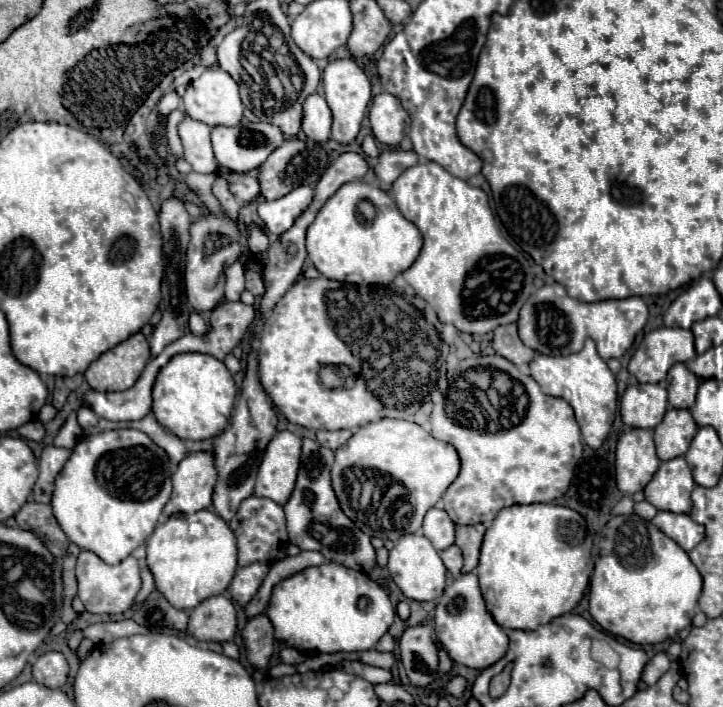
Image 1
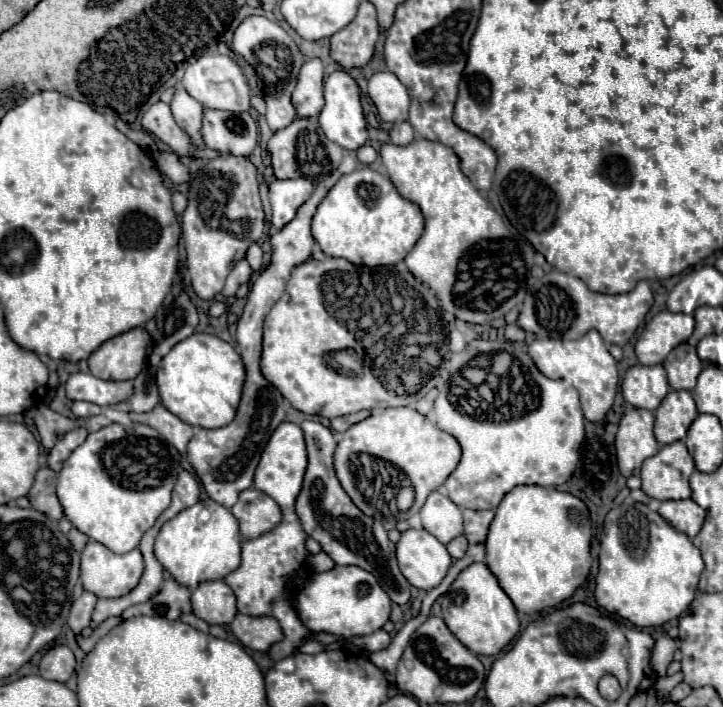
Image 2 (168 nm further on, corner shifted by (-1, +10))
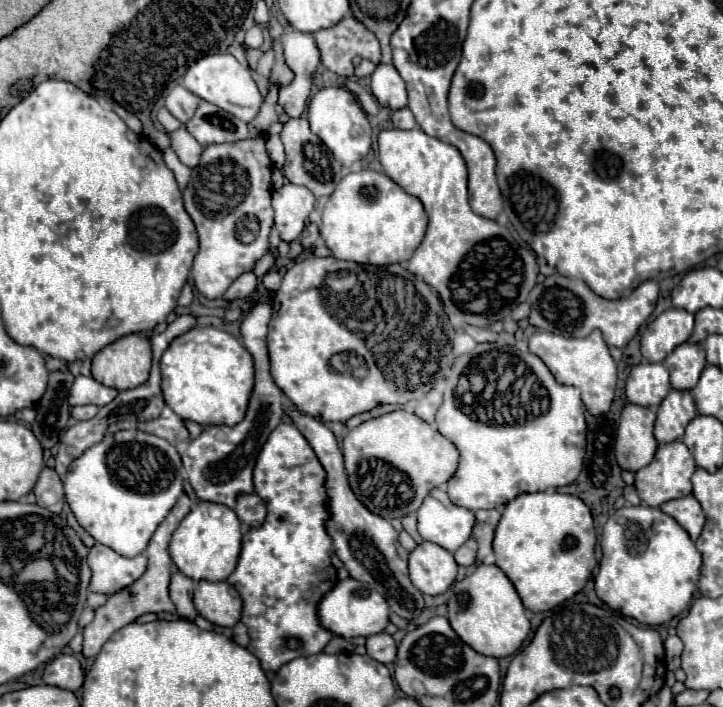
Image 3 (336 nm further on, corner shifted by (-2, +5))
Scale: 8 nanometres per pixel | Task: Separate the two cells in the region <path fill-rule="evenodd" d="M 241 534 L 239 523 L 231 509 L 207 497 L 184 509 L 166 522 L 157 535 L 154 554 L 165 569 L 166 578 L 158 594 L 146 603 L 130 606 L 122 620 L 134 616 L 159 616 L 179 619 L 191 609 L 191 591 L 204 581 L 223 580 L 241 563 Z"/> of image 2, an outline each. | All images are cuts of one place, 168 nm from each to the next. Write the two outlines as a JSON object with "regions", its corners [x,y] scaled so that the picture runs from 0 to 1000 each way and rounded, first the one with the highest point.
{"regions":[[[[282,702],[270,714],[254,720],[225,743],[214,764],[213,784],[228,805],[230,813],[238,815],[245,825],[256,827],[264,837],[282,822],[308,820],[329,805],[333,796],[333,764],[331,740],[320,720]]],[[[230,813],[219,840],[202,853],[180,857],[170,866],[167,876],[173,877],[185,871],[220,871],[242,877],[264,864],[263,833],[245,825],[238,815]]]]}

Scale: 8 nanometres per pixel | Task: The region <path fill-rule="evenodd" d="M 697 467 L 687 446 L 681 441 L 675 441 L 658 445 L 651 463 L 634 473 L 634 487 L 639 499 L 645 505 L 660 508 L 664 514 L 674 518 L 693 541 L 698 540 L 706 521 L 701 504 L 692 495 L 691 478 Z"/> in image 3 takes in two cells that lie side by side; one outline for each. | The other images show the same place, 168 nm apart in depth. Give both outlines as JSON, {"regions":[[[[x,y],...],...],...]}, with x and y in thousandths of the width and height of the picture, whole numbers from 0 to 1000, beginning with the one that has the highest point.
{"regions":[[[[945,625],[910,629],[900,655],[877,669],[877,689],[884,706],[895,716],[913,719],[918,710],[957,700],[956,676],[964,661],[959,644]]],[[[959,700],[918,710],[913,721],[932,733],[959,765],[965,764],[975,743],[976,730],[970,713]]]]}

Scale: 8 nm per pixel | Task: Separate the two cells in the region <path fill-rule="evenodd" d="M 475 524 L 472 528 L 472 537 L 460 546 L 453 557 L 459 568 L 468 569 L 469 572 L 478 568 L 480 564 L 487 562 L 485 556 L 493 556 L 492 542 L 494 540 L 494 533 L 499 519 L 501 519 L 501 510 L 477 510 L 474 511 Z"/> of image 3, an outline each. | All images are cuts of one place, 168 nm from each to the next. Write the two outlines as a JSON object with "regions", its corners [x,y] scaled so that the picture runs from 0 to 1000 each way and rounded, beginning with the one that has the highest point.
{"regions":[[[[660,721],[656,723],[657,741],[653,747],[653,761],[661,768],[661,778],[656,796],[647,803],[649,809],[661,803],[664,798],[674,795],[671,786],[682,786],[680,767],[690,734],[693,734],[693,721]]],[[[653,760],[646,762],[646,765],[643,765],[642,769],[636,772],[636,775],[629,778],[629,782],[627,782],[627,788],[629,788],[635,803],[640,805],[640,801],[643,801],[643,805],[650,803],[650,801],[657,793],[660,778],[661,768]]]]}

